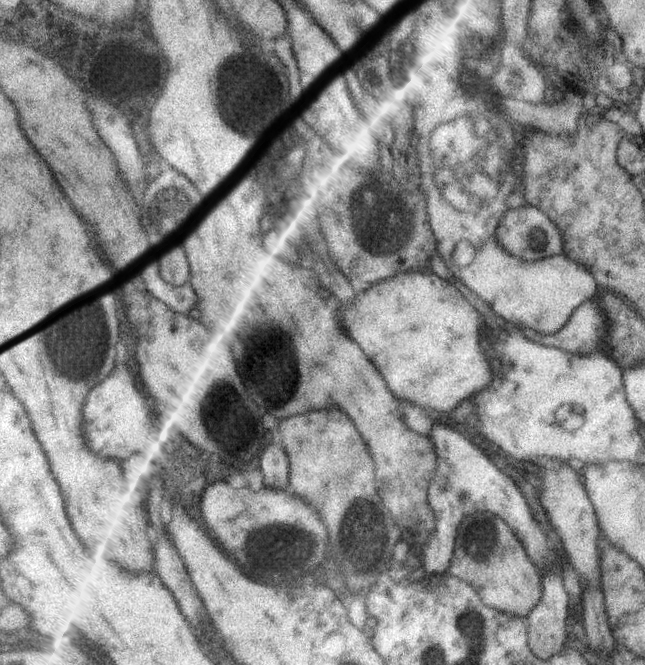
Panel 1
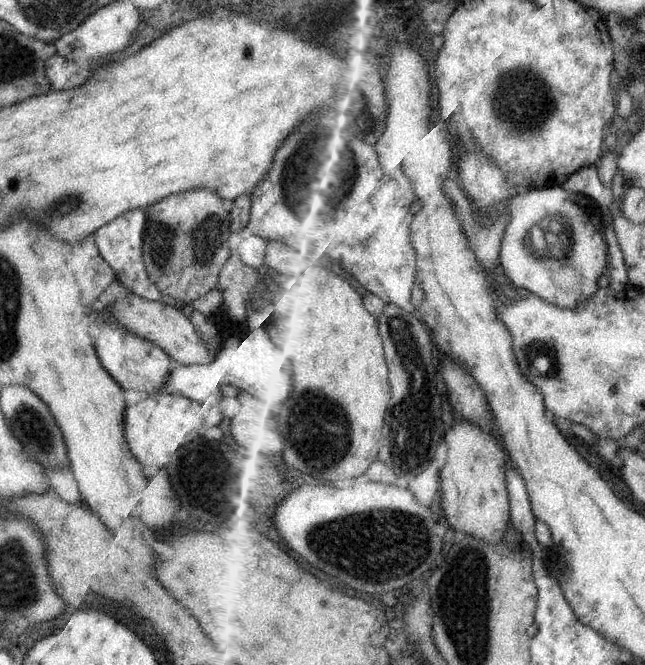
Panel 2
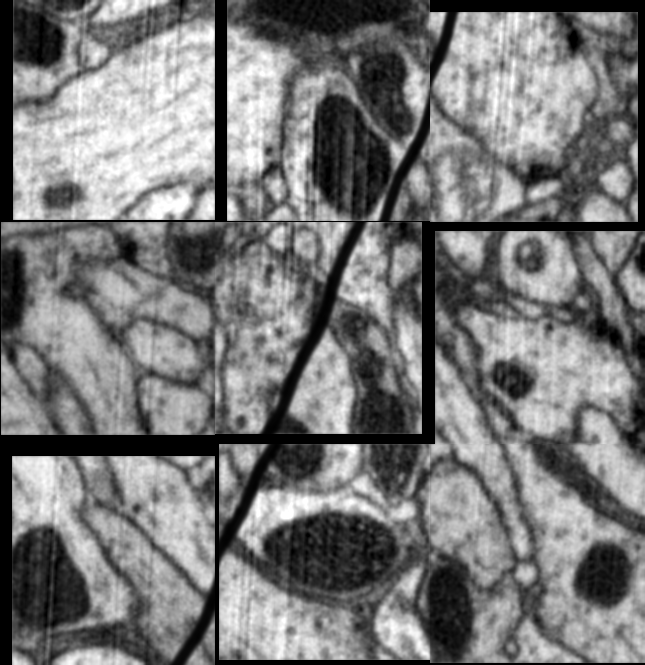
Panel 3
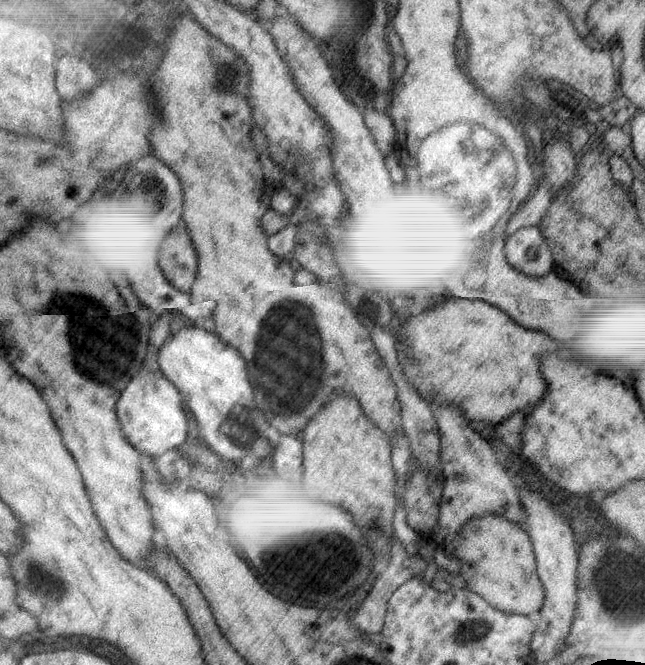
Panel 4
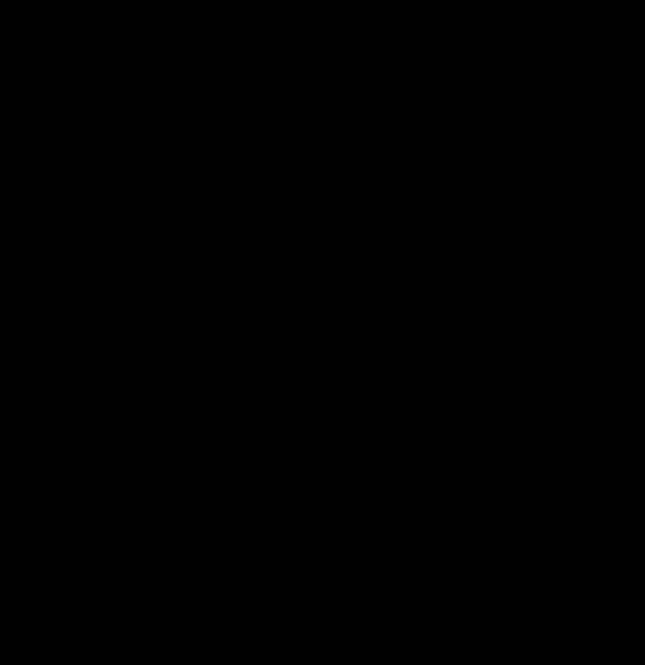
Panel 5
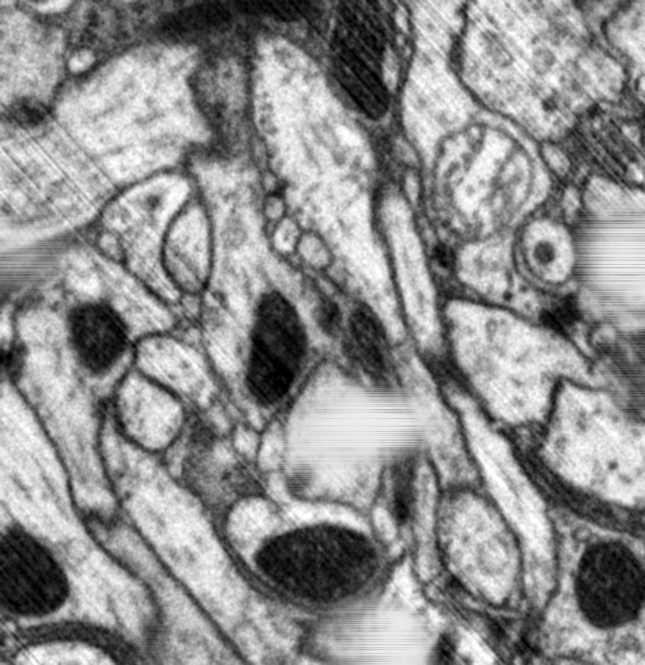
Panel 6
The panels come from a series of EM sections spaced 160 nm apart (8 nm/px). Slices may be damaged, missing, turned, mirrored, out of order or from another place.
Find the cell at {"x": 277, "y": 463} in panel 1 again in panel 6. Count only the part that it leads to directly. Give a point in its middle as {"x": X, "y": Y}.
{"x": 272, "y": 454}

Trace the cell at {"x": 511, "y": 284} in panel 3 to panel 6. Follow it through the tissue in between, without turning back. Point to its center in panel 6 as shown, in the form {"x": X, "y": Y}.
{"x": 549, "y": 248}

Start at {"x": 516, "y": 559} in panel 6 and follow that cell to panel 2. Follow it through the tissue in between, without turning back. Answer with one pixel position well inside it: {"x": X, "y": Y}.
{"x": 474, "y": 499}

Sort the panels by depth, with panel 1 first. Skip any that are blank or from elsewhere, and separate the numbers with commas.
1, 4, 6, 3, 2

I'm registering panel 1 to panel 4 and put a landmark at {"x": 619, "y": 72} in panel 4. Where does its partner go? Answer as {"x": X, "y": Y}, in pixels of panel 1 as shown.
{"x": 626, "y": 56}

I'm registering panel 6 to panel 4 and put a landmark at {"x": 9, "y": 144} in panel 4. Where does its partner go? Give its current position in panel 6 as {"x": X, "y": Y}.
{"x": 22, "y": 144}

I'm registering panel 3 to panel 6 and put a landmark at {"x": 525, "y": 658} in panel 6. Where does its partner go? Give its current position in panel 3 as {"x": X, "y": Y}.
{"x": 517, "y": 652}

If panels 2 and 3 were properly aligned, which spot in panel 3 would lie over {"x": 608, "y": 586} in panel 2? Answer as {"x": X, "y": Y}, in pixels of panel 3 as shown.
{"x": 591, "y": 597}

